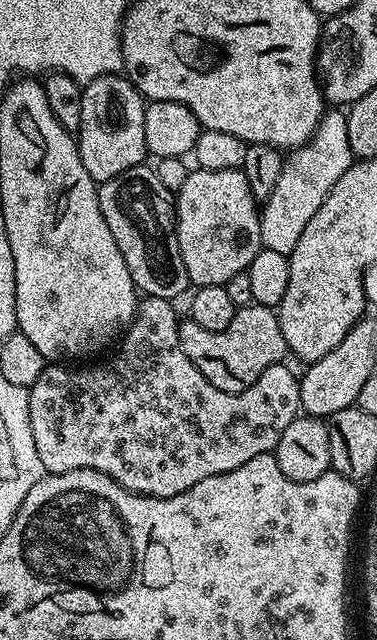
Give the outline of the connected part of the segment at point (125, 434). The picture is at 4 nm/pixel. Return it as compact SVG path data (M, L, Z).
M146 296L139 303L134 320L117 345L117 348L119 347L118 353L111 360L106 360L103 364L94 364L91 368L65 368L67 366L65 363L50 362L42 369L40 378L36 378L36 382L28 391L30 393L32 442L36 442L36 454L40 454L43 473L91 468L97 472L108 474L108 478L112 478L129 492L139 492L142 496L175 496L196 486L196 482L204 482L204 478L212 478L216 474L236 470L236 466L244 466L244 462L265 452L273 453L277 448L280 434L284 434L284 430L288 430L290 423L300 415L302 403L300 402L300 386L298 385L299 377L296 372L294 376L293 370L288 366L289 363L283 362L268 366L268 370L264 370L264 374L260 374L260 378L256 378L256 382L252 382L252 386L248 386L248 390L243 392L225 392L212 386L212 382L208 382L208 378L204 378L204 374L200 374L200 370L196 370L196 366L192 366L192 358L188 358L188 354L184 354L184 350L180 346L180 334L178 333L180 316L179 313L174 313L174 307L175 305L171 301L164 298Z

